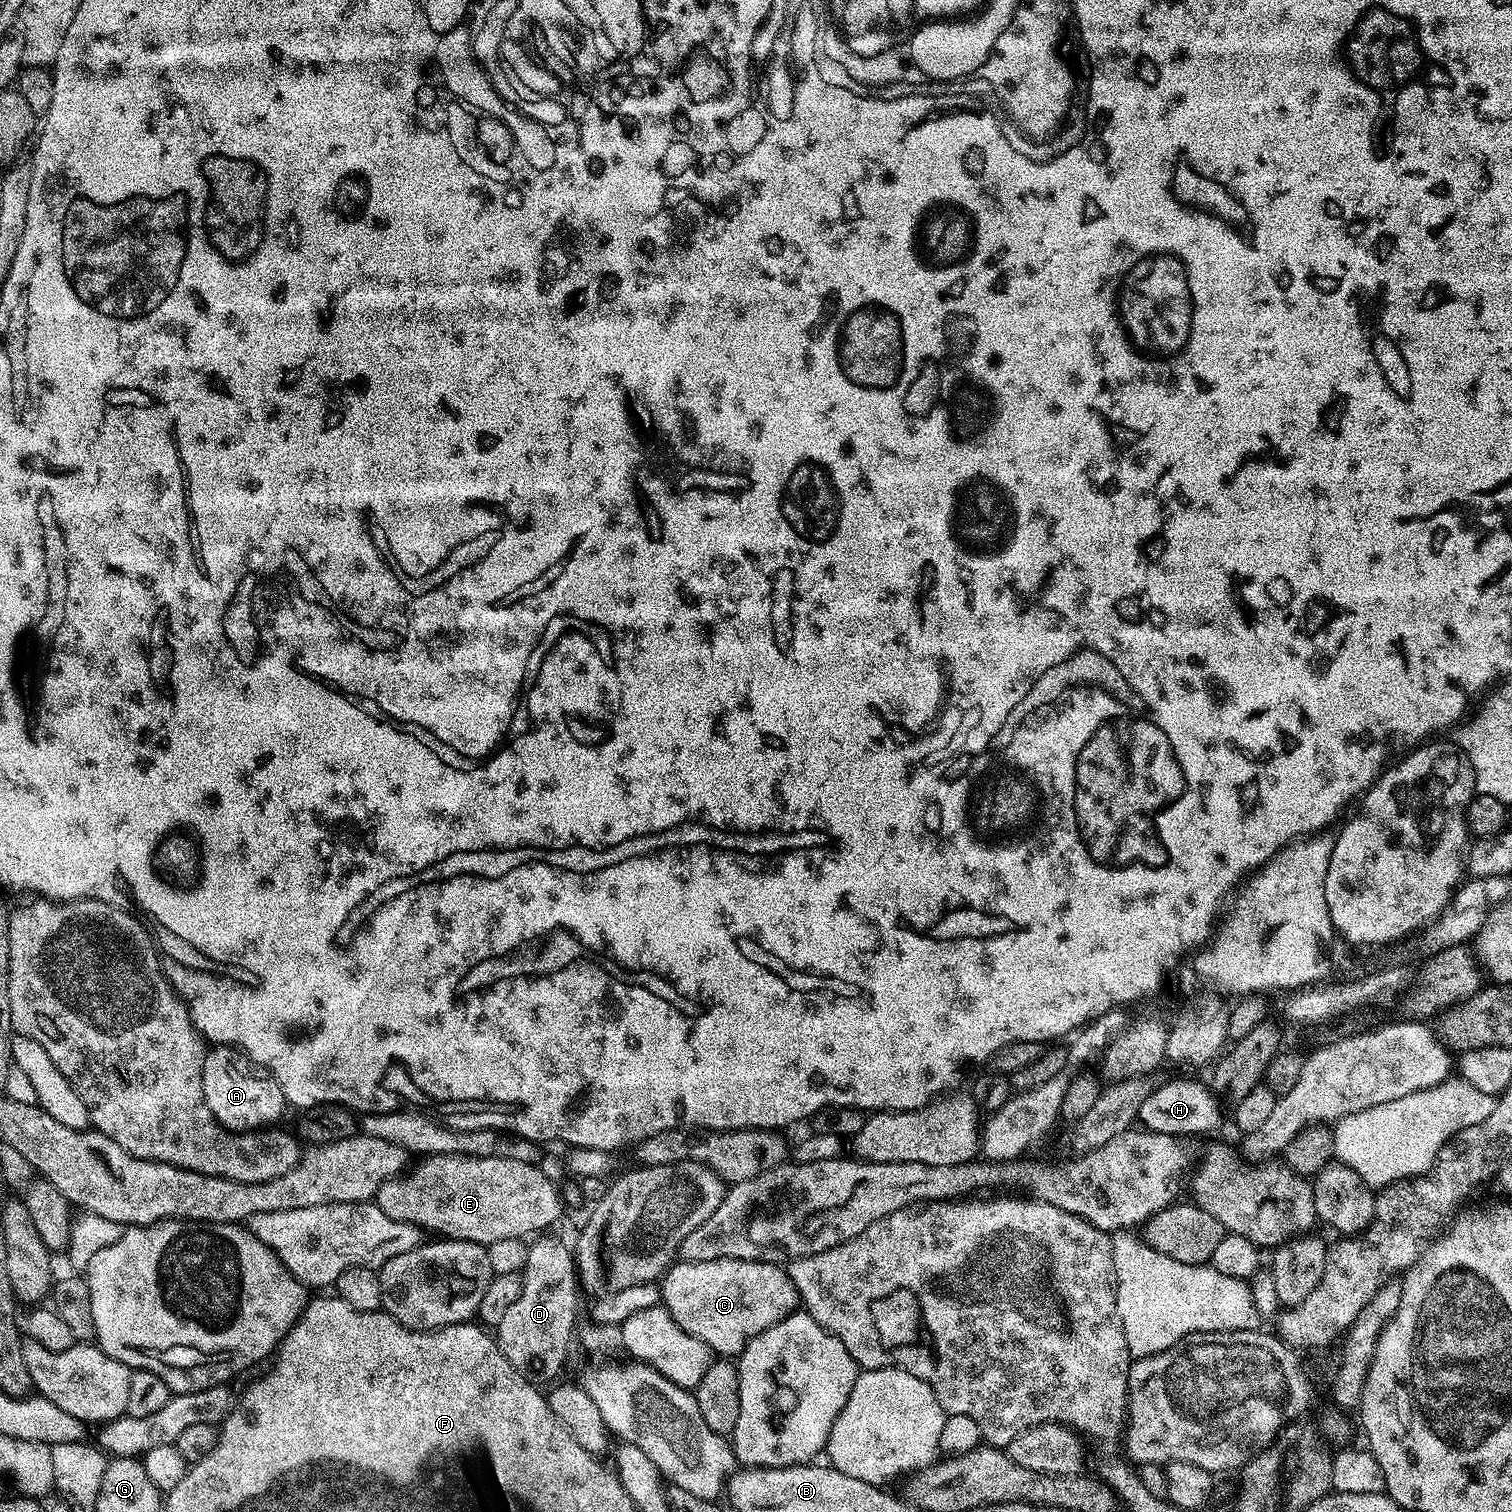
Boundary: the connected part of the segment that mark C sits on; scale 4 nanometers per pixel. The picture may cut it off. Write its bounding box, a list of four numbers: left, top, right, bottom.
[662,1259,798,1358]

